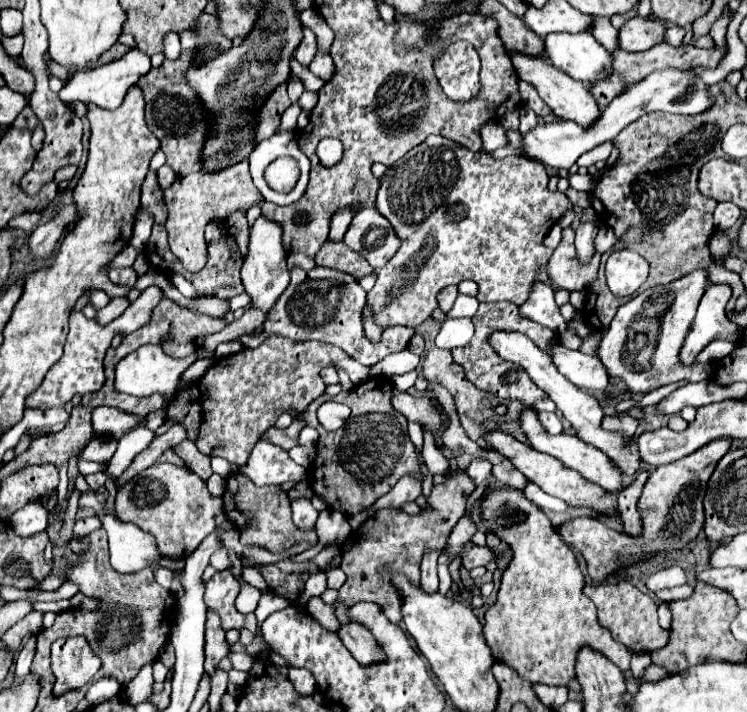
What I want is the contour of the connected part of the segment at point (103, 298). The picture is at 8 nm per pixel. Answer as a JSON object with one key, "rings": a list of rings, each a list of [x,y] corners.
{"rings":[[[89,290],[87,294],[91,296],[91,300],[89,300],[89,302],[91,302],[97,310],[101,310],[103,306],[107,306],[107,304],[109,304],[109,296],[107,296],[103,290]]]}

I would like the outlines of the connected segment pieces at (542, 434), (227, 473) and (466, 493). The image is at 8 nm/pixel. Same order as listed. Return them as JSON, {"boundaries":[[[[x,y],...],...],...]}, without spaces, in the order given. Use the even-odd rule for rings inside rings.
{"boundaries":[[[[525,408],[525,410],[521,412],[519,422],[521,422],[521,430],[527,434],[529,444],[531,444],[535,450],[555,456],[561,464],[565,464],[565,466],[571,468],[571,470],[577,470],[583,478],[587,478],[589,482],[599,484],[599,486],[605,488],[607,492],[621,492],[621,490],[625,488],[621,470],[607,458],[607,454],[599,452],[599,448],[595,448],[595,446],[583,442],[583,440],[577,438],[577,436],[569,436],[569,434],[557,434],[557,436],[551,436],[551,434],[547,434],[547,432],[543,430],[543,426],[539,424],[537,414],[535,414],[531,408]]],[[[218,456],[211,458],[211,468],[214,473],[219,474],[223,478],[228,478],[238,472],[237,465]]],[[[457,468],[447,470],[445,480],[441,484],[433,484],[431,494],[427,496],[427,506],[421,514],[409,516],[401,508],[381,508],[377,510],[365,524],[361,524],[359,530],[351,532],[347,540],[341,546],[341,570],[347,574],[347,582],[341,586],[337,600],[343,604],[335,606],[337,618],[341,624],[349,624],[351,618],[347,616],[349,608],[359,602],[373,602],[381,606],[383,614],[389,618],[389,622],[399,624],[401,622],[401,598],[391,586],[391,574],[403,572],[413,582],[419,582],[419,564],[425,548],[443,550],[447,536],[451,528],[457,524],[457,516],[461,518],[465,512],[465,502],[475,490],[475,484],[471,484],[469,476]]]]}

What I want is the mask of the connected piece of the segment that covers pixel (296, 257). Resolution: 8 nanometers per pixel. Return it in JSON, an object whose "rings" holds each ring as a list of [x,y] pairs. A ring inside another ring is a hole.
{"rings":[[[291,254],[291,256],[289,256],[289,268],[293,268],[293,266],[311,270],[311,268],[315,268],[317,264],[315,264],[315,260],[309,258],[309,256],[303,256],[303,254]]]}

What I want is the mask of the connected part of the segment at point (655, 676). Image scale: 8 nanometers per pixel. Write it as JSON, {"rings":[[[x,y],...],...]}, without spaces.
{"rings":[[[651,664],[651,666],[645,670],[645,674],[643,674],[641,680],[663,680],[663,678],[667,678],[667,676],[669,676],[669,672],[667,672],[665,668],[659,668],[659,666]]]}

